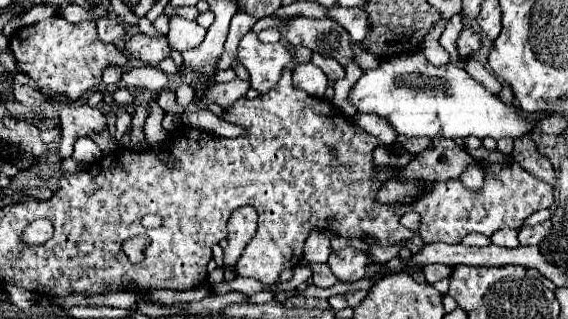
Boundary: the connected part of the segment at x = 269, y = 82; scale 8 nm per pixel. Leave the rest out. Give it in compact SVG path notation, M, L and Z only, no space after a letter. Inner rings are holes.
M253 30L239 42L239 62L251 74L251 88L259 94L269 92L277 84L291 60L293 56L283 44L263 44Z

